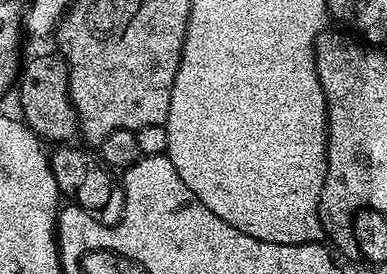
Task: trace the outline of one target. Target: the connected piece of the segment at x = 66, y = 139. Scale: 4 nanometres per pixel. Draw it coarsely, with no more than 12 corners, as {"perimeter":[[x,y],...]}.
{"perimeter":[[55,51],[18,76],[20,112],[41,141],[77,139],[68,63]]}

